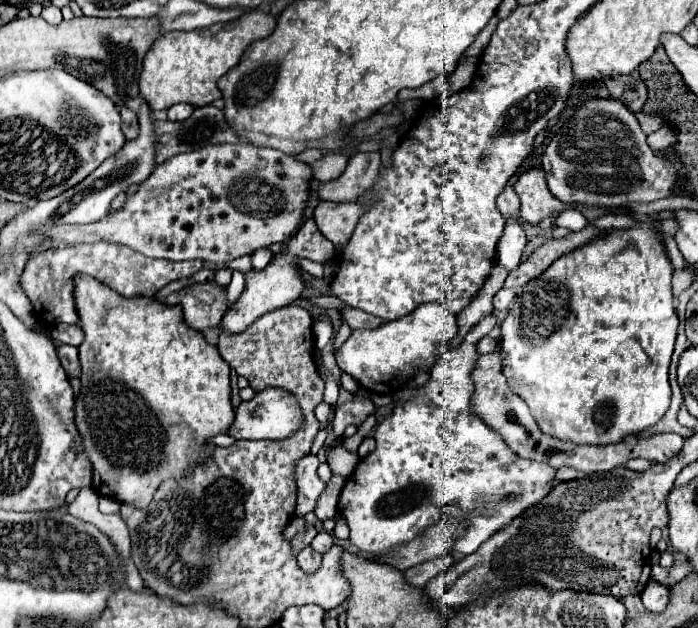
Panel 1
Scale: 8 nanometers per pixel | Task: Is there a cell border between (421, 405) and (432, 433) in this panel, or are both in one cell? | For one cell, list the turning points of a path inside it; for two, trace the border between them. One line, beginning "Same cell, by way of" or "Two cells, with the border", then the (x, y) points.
Same cell, by way of (421, 417), (419, 426)

